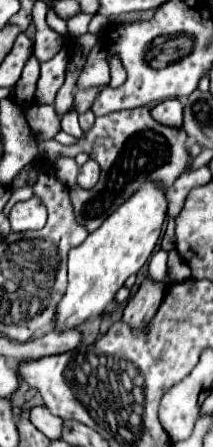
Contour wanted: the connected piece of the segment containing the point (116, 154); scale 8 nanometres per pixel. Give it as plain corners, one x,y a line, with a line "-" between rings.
133,108
133,110
111,112
111,114
105,114
105,116
97,118
93,128
89,132
85,132
81,136
81,140
77,144
73,144
73,146
63,146
57,140
39,142
39,154
43,158
53,158
57,154
77,156
79,152
87,152
93,160
99,162
99,166
101,166
99,182
91,190
71,192
71,202
75,206
75,216
79,218
79,224
87,226
89,232
93,232
103,224
103,220
107,216
111,216
111,212
115,212
123,202
127,202
139,190
139,186
143,186
147,182
157,182
159,186
171,186
177,180
177,176
187,170
187,166
191,162
191,158
189,158
189,154
187,154
183,144
185,144
185,134
183,134
181,128
169,128
169,126
163,126
163,124
155,122
151,118
151,114
149,114
149,108

